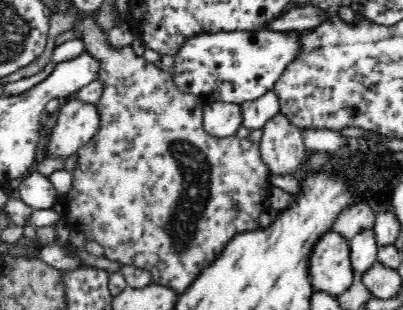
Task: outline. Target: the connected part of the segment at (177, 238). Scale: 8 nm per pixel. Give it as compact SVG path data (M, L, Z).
M78 16L78 23L72 27L78 29L80 39L84 40L84 49L96 60L100 61L100 70L97 74L104 91L100 99L95 104L98 114L100 114L100 129L94 135L91 142L83 145L78 153L78 165L72 169L72 187L66 194L62 195L61 201L67 204L66 222L68 225L78 227L88 240L96 241L104 247L104 256L110 261L118 261L123 265L133 265L138 269L150 271L151 281L158 285L172 287L178 293L184 293L186 287L192 285L192 281L200 275L206 265L210 265L224 249L224 246L236 234L240 232L250 232L262 228L258 223L262 212L273 213L270 205L270 192L272 189L269 181L270 168L260 156L260 144L251 141L248 137L239 138L238 136L228 135L228 137L214 138L204 130L202 122L202 111L204 104L200 102L198 96L184 93L174 86L173 73L169 70L162 70L153 63L148 63L143 56L136 56L131 45L116 47L114 49L107 40L107 32L100 29L100 26L93 20L93 17Z

